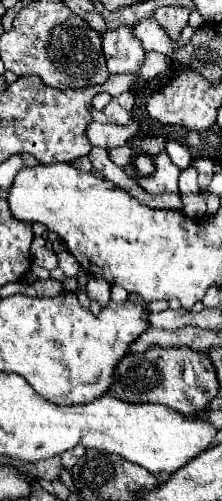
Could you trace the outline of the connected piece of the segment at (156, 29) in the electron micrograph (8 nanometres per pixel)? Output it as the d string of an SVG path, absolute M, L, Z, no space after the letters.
M147 18L147 20L139 22L139 24L135 24L133 30L135 30L135 36L143 42L143 48L145 48L147 52L153 50L153 52L161 52L161 54L165 54L165 56L171 56L175 50L183 48L183 46L191 40L191 36L195 34L195 28L187 24L187 26L181 30L179 38L173 40L171 36L167 36L167 34L161 30L161 26L159 26L157 22L153 22L153 18Z

